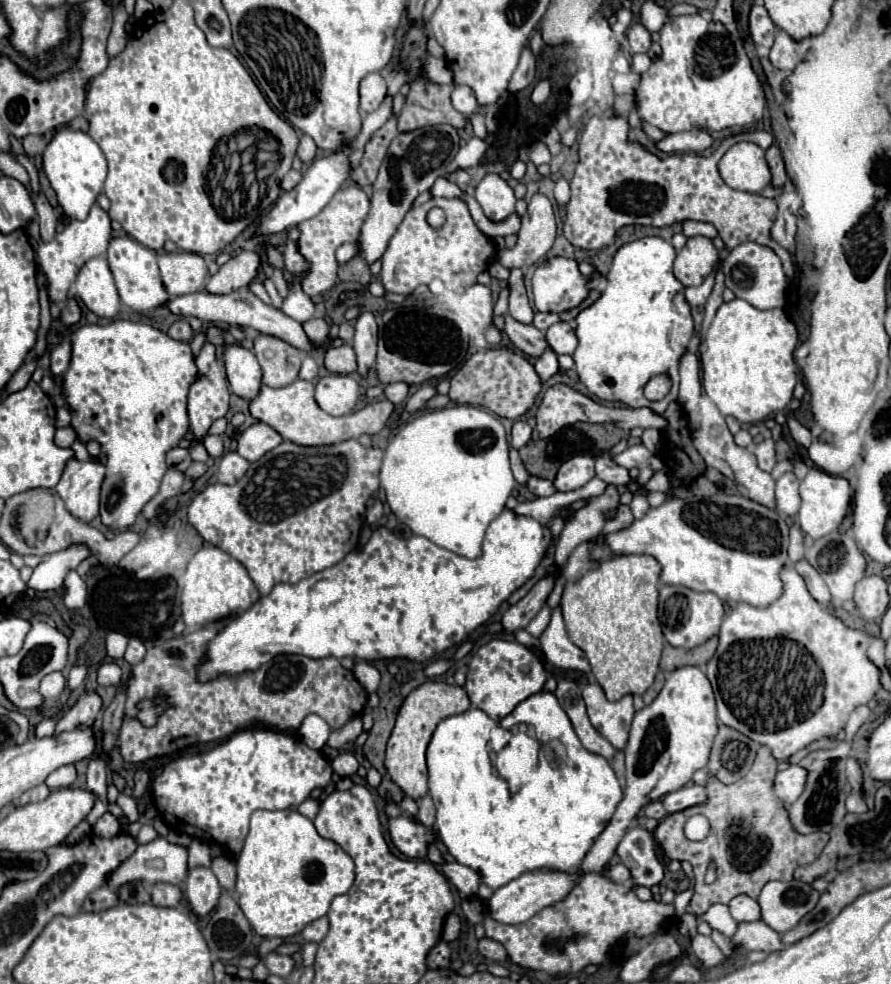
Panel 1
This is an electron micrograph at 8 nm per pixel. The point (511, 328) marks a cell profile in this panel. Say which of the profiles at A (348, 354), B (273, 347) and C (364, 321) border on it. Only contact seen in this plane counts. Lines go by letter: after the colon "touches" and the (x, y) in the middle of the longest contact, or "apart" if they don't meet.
A: apart
B: apart
C: apart

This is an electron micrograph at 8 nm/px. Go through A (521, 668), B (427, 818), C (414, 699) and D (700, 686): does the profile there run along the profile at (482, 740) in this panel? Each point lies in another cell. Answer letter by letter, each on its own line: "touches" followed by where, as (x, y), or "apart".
A: touches (510, 711)
B: touches (434, 808)
C: touches (429, 742)
D: touches (604, 829)

